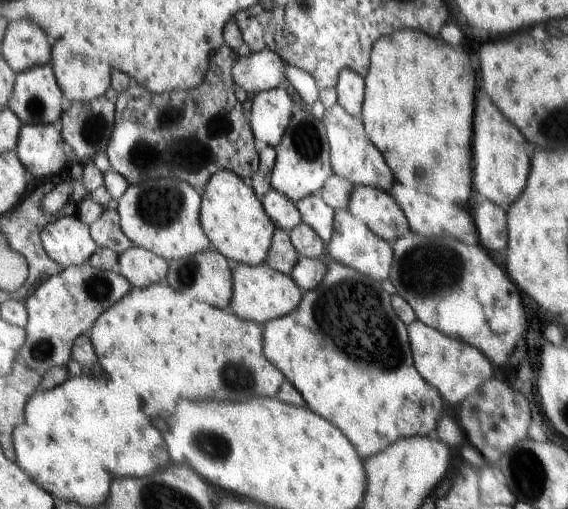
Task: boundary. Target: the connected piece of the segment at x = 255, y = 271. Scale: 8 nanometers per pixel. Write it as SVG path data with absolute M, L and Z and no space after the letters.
M266 262L258 266L235 263L232 264L231 272L233 295L229 310L242 319L257 322L262 326L268 320L274 320L294 312L302 300L302 290L292 280L292 277L270 268Z

